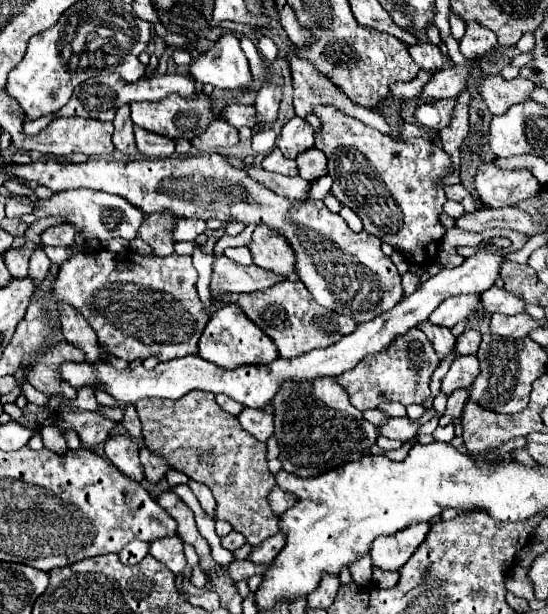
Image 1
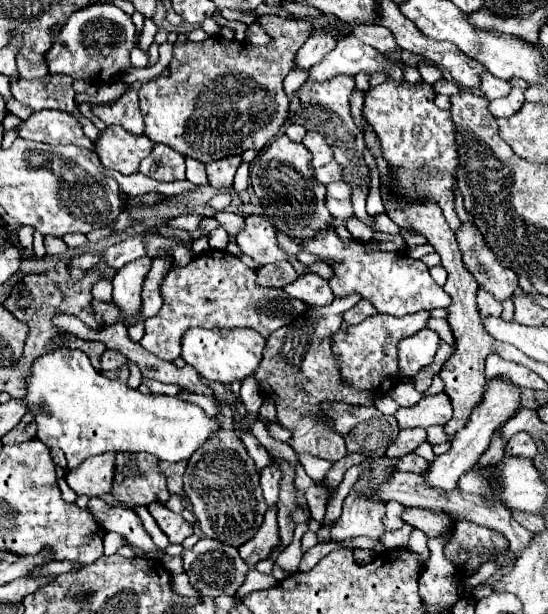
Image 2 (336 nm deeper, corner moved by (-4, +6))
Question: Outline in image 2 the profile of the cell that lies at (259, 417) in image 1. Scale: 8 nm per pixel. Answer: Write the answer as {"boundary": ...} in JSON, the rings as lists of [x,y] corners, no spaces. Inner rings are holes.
{"boundary":[[[276,461],[264,467],[264,473],[260,475],[260,485],[264,489],[266,505],[272,507],[278,501],[278,493],[280,493],[280,469],[276,469]]]}

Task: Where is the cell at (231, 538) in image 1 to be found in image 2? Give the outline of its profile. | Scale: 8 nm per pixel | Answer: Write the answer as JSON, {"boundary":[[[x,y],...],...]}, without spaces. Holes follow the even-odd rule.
{"boundary":[[[276,505],[272,509],[266,511],[264,515],[264,523],[258,529],[258,533],[246,541],[244,545],[238,547],[240,557],[248,563],[248,565],[256,565],[260,559],[266,559],[272,555],[274,547],[278,545],[278,525],[276,525]]]}

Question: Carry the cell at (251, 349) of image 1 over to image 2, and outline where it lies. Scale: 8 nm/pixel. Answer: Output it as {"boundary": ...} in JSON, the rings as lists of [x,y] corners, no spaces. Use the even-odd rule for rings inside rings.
{"boundary":[[[188,329],[188,333],[184,333],[182,339],[182,359],[188,365],[192,365],[202,377],[230,385],[232,381],[242,381],[254,375],[254,371],[262,361],[264,347],[266,347],[266,339],[260,337],[260,333],[256,333],[254,329]]]}

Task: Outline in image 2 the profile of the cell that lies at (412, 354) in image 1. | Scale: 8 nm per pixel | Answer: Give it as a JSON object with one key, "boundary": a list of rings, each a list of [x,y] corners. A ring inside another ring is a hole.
{"boundary":[[[422,329],[414,337],[406,337],[398,343],[398,369],[404,379],[412,381],[416,373],[432,363],[438,351],[440,337],[430,329]]]}

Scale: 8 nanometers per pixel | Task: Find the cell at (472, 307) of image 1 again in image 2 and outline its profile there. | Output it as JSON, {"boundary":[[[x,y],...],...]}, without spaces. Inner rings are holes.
{"boundary":[[[414,313],[408,317],[392,317],[392,315],[372,315],[364,323],[358,323],[354,327],[348,327],[346,331],[340,329],[334,335],[332,351],[340,357],[340,373],[346,381],[356,385],[358,389],[370,389],[376,397],[386,395],[396,383],[402,381],[402,375],[398,371],[398,359],[396,359],[396,345],[404,337],[416,335],[420,329],[428,325],[430,313]]]}

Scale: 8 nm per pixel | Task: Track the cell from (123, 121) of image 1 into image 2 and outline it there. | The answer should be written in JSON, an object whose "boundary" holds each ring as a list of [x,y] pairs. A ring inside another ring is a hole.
{"boundary":[[[154,145],[152,153],[140,163],[140,173],[156,181],[184,179],[184,155],[164,145]]]}

